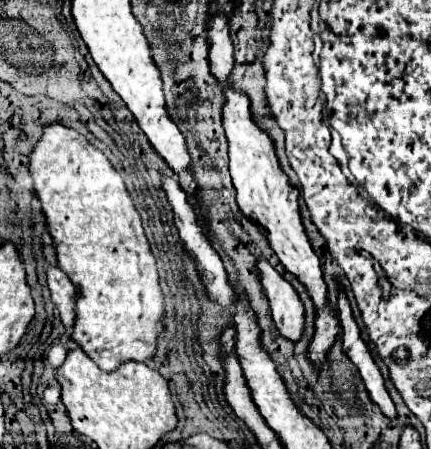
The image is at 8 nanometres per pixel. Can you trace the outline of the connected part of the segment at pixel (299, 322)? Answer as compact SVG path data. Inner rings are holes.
M264 256L256 262L256 272L278 332L296 342L304 328L304 308L296 290L270 266Z

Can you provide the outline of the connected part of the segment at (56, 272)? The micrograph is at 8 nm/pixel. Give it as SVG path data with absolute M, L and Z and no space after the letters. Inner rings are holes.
M48 266L46 268L46 276L48 276L48 288L50 288L50 296L52 302L56 304L56 308L60 310L60 318L62 324L66 328L72 328L74 322L74 284L70 282L70 278L58 268L58 266Z

